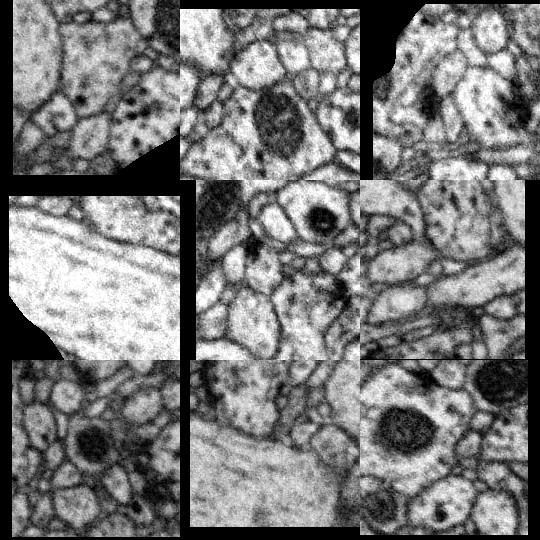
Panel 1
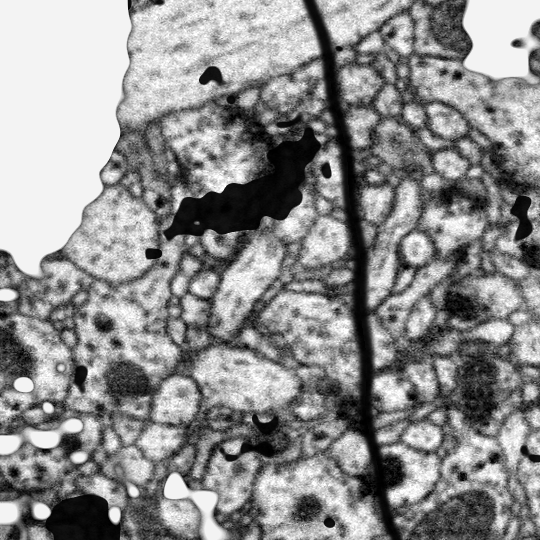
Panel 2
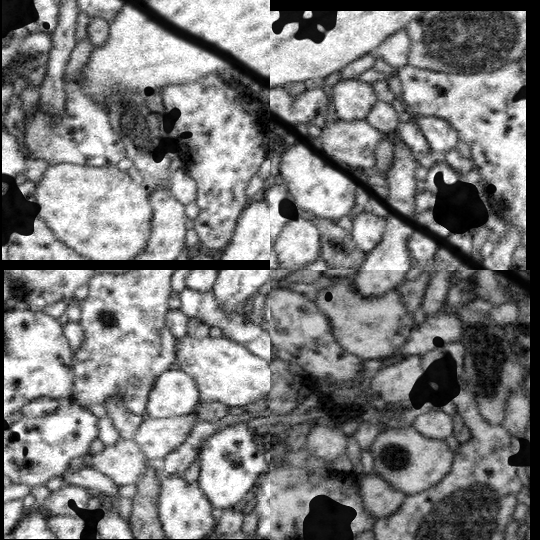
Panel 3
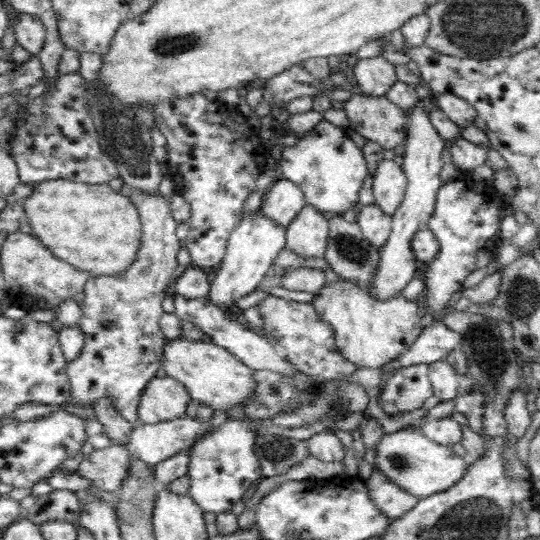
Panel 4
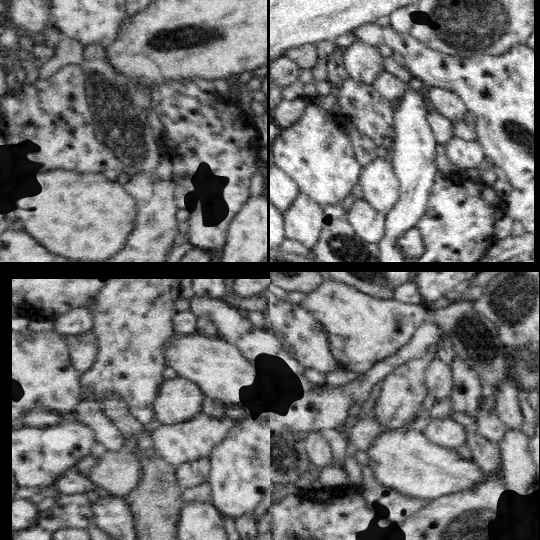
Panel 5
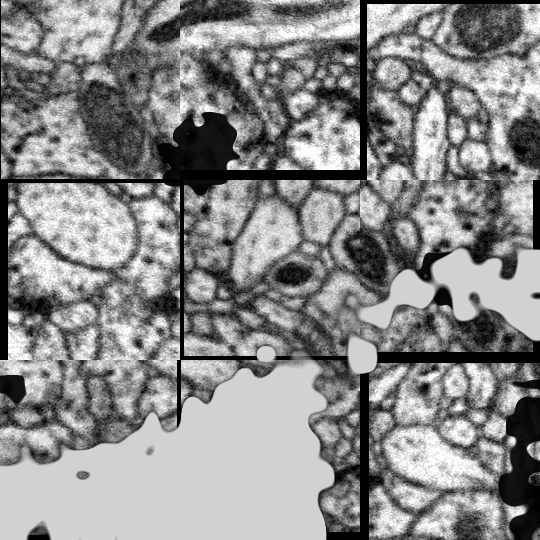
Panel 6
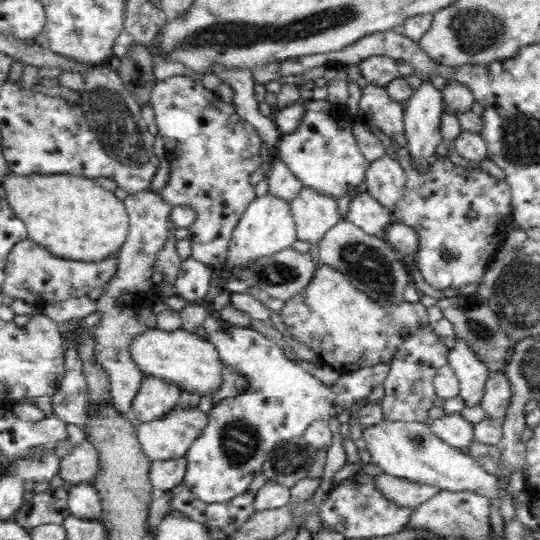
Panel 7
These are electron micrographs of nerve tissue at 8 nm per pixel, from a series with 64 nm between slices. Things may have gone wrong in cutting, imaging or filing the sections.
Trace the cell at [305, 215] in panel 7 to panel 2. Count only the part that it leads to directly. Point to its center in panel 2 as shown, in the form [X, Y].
[327, 243]

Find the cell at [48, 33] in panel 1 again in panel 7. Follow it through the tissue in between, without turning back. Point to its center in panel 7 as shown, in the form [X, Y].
[72, 217]

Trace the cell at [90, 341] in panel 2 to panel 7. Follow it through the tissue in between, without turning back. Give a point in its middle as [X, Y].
[126, 309]

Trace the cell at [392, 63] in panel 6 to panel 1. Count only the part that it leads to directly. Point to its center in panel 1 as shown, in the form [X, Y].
[78, 507]

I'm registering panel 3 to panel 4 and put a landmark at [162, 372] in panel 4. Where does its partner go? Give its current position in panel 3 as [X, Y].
[169, 366]

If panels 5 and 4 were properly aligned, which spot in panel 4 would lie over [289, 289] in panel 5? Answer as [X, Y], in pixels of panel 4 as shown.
[287, 291]

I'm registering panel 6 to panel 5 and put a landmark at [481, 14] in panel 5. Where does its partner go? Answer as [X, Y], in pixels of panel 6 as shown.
[501, 12]

